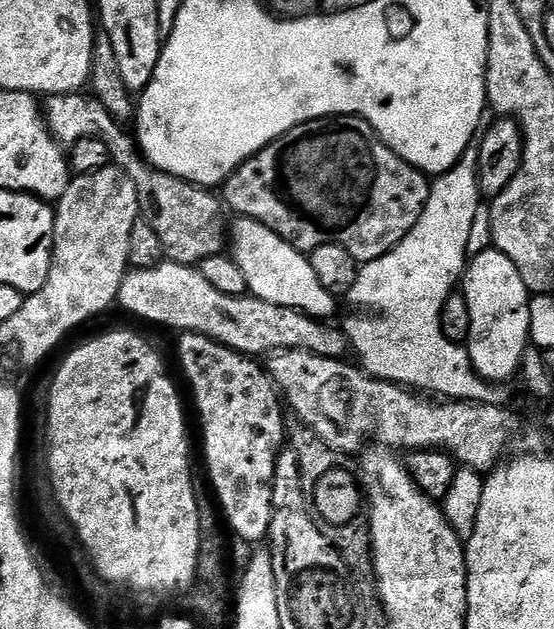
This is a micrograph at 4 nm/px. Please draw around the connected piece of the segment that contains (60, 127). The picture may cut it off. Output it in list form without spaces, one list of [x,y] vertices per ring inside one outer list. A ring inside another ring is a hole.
[[[71,93],[69,95],[48,95],[44,99],[44,118],[46,127],[51,135],[58,140],[59,144],[69,145],[80,141],[84,137],[96,137],[108,145],[113,166],[121,167],[122,171],[132,179],[141,199],[141,218],[152,229],[157,231],[160,243],[164,246],[165,260],[186,266],[197,266],[209,256],[223,254],[224,248],[228,243],[228,219],[222,216],[224,203],[218,199],[213,190],[197,187],[195,183],[190,183],[186,179],[181,179],[175,175],[169,175],[163,171],[157,171],[142,158],[142,152],[133,134],[126,135],[127,128],[123,124],[117,123],[112,116],[106,112],[104,105],[100,101],[86,93]]]

